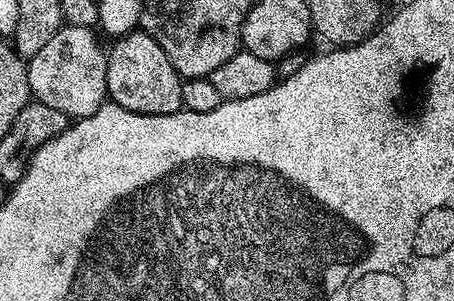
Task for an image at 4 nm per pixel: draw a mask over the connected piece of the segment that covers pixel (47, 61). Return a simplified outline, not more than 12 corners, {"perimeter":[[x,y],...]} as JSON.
{"perimeter":[[67,24],[27,60],[31,95],[68,118],[108,99],[107,52]]}

